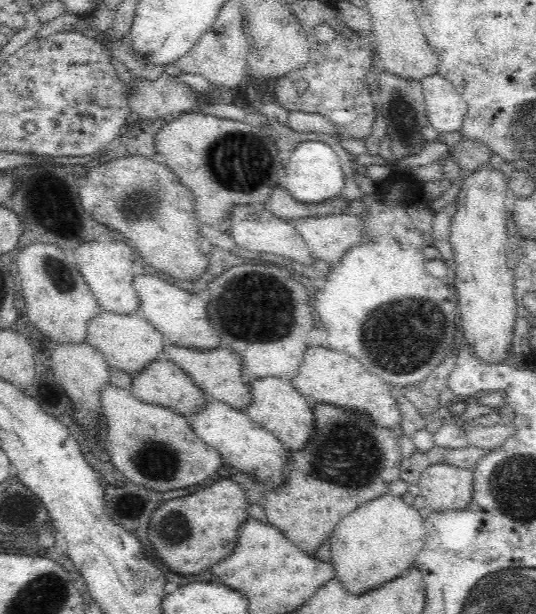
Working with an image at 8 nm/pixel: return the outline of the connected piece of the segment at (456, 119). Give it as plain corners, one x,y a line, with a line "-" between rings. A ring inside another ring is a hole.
437,73
419,81
425,99
426,117
439,133
459,131
467,112
467,103
454,89
451,81

